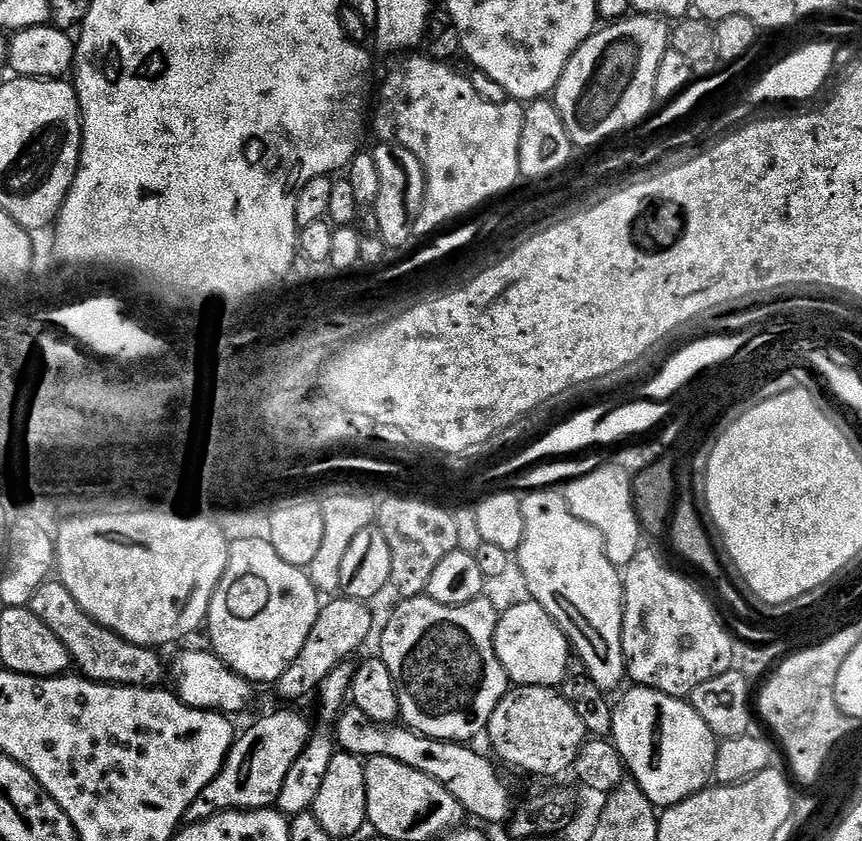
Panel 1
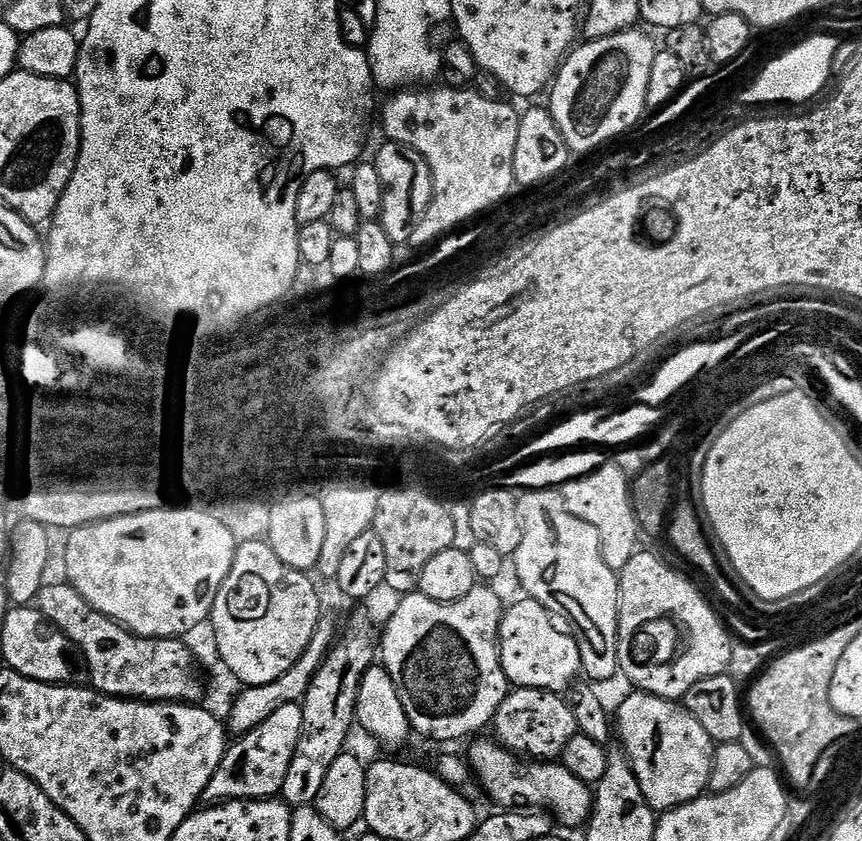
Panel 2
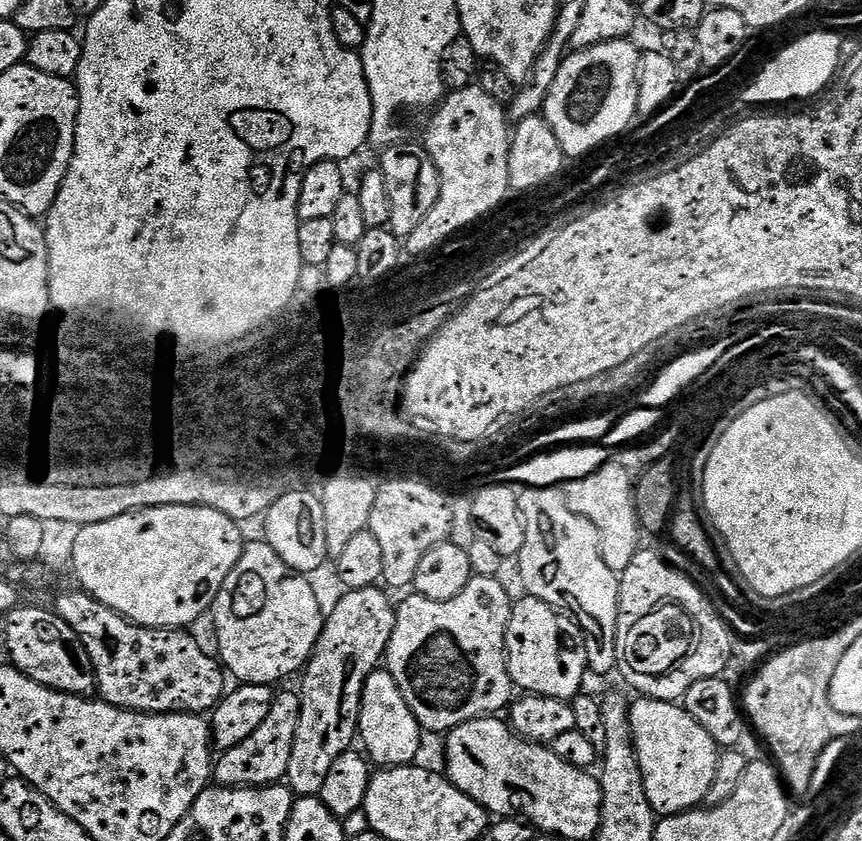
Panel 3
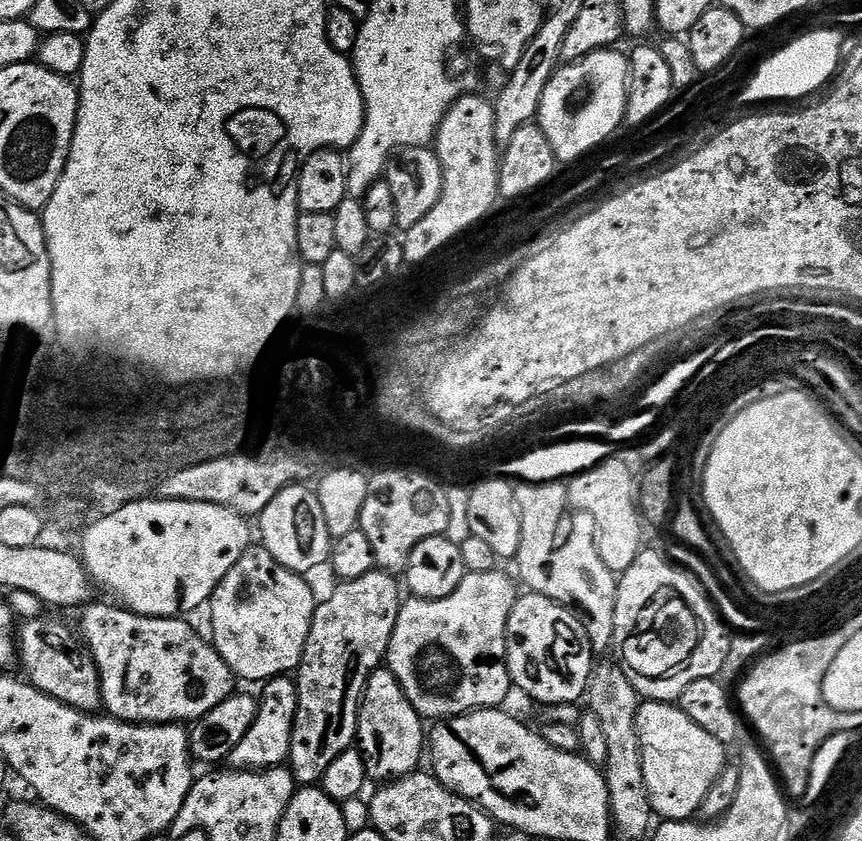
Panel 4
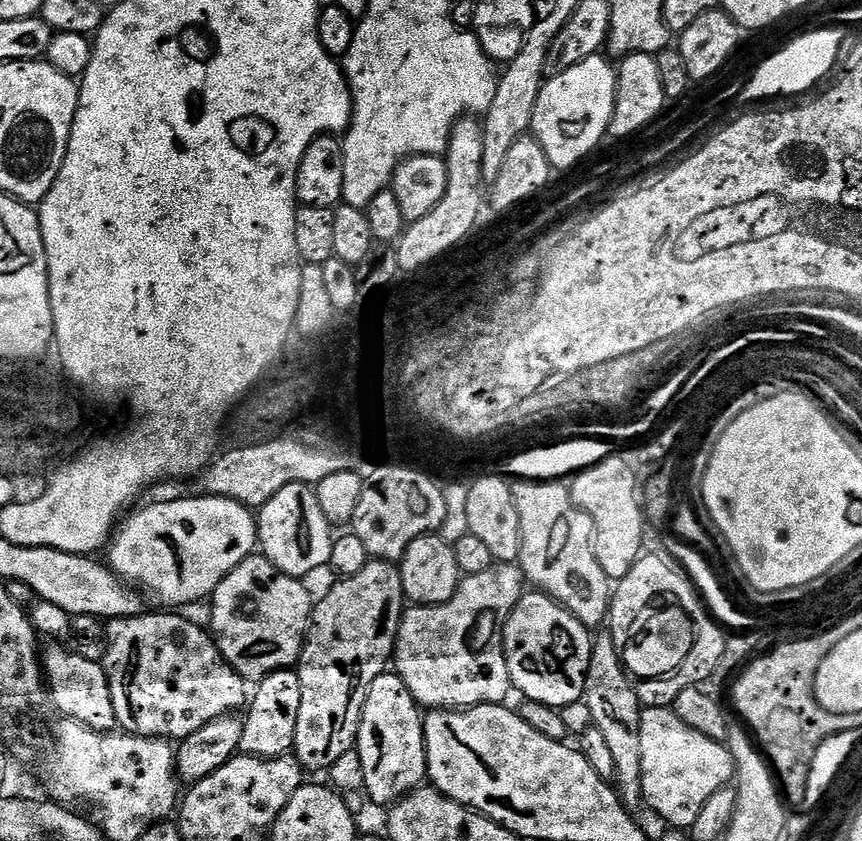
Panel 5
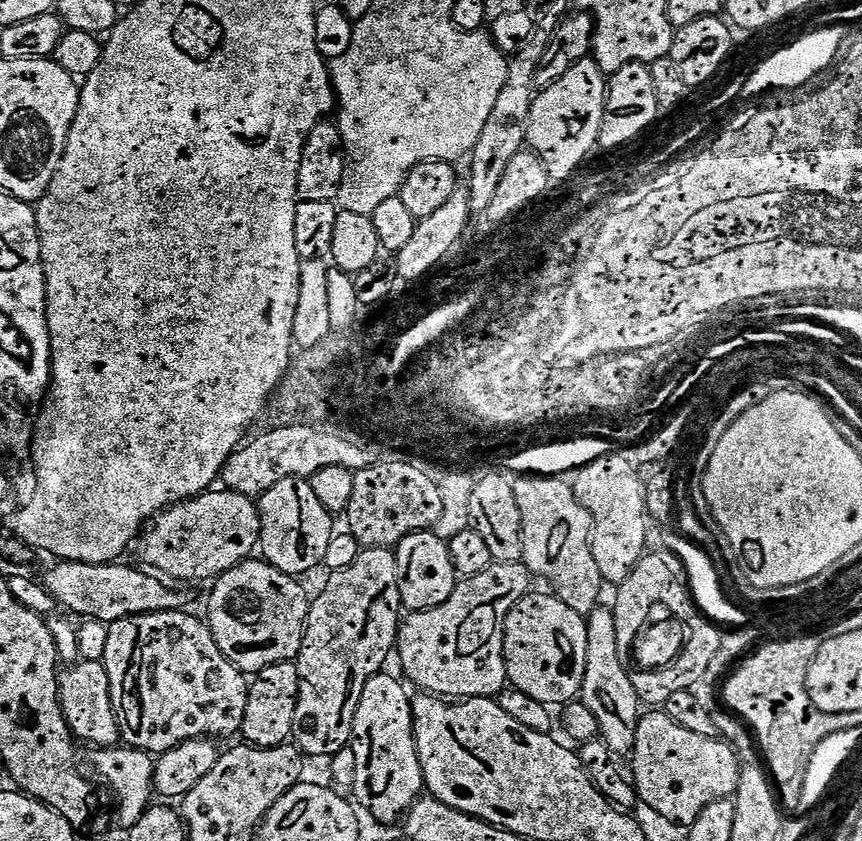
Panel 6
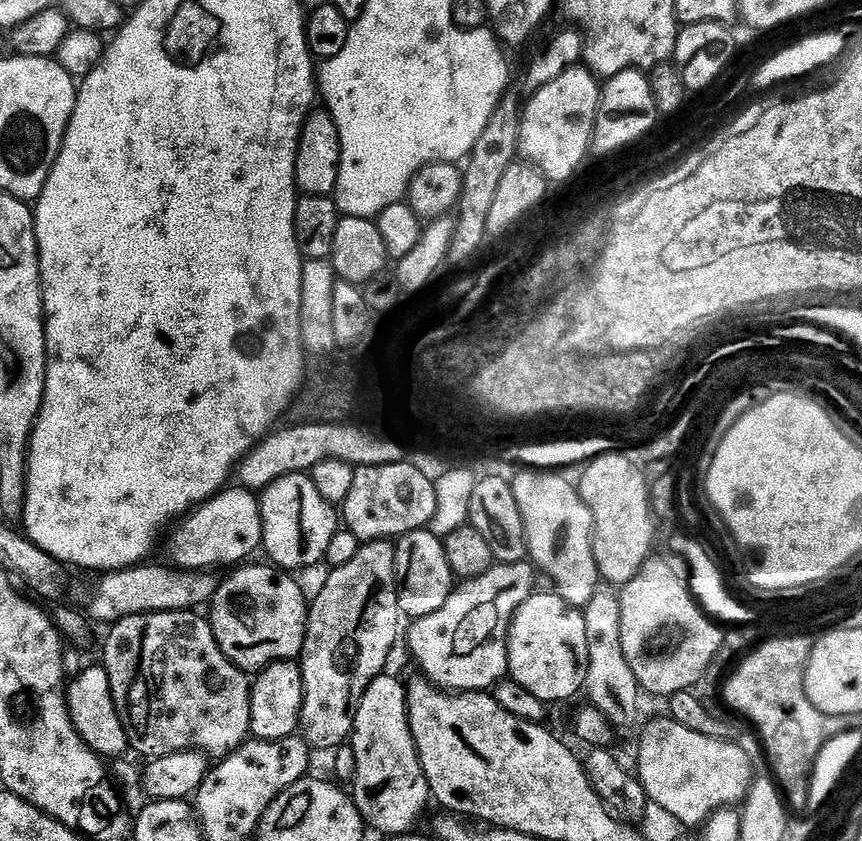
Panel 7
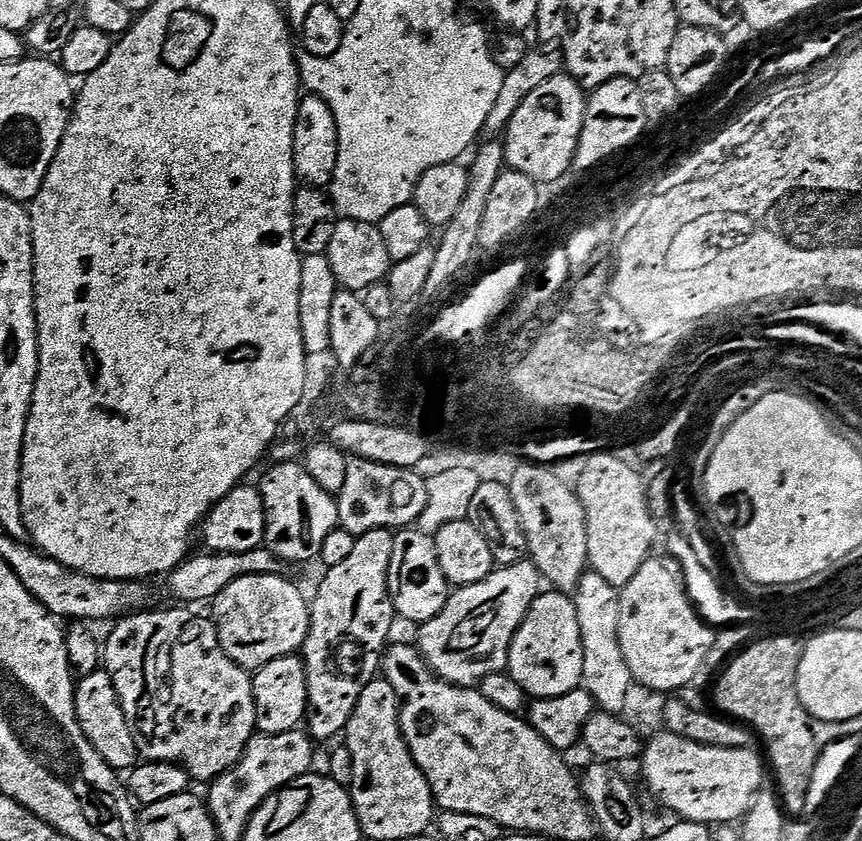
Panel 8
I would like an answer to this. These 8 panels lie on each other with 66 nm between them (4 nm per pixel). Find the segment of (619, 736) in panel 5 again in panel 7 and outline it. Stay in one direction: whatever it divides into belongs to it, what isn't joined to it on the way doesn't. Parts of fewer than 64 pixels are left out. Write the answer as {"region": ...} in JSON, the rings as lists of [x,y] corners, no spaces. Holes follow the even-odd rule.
{"region":[[[597,590],[590,602],[583,608],[586,618],[586,638],[588,639],[588,683],[586,696],[589,696],[591,707],[602,710],[606,718],[617,729],[623,730],[636,716],[636,703],[642,697],[642,689],[634,678],[634,670],[630,670],[630,662],[622,654],[622,610],[620,609],[620,597],[615,591],[604,592]]]}

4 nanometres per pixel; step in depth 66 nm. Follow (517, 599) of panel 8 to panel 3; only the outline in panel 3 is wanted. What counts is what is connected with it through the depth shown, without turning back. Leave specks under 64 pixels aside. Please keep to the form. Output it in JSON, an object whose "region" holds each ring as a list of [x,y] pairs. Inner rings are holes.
{"region":[[[473,576],[462,594],[446,602],[434,602],[425,596],[412,594],[409,600],[398,604],[386,653],[386,670],[394,682],[398,682],[398,690],[402,690],[406,706],[410,706],[425,733],[447,734],[460,724],[479,720],[482,716],[500,714],[504,707],[505,711],[513,703],[514,685],[508,673],[504,643],[514,600],[508,597],[502,581],[494,576]]]}

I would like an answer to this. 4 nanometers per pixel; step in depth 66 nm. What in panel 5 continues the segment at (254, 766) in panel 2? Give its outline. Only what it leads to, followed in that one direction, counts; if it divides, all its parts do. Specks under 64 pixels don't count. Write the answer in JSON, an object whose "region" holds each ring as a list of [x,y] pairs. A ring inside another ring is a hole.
{"region":[[[283,668],[277,672],[271,672],[270,675],[263,677],[259,681],[256,693],[251,693],[250,703],[247,705],[246,713],[243,717],[244,729],[242,730],[242,742],[240,743],[240,752],[245,756],[261,756],[269,760],[274,756],[286,756],[293,751],[294,730],[298,726],[298,709],[302,706],[302,682],[300,673],[296,670]]]}

